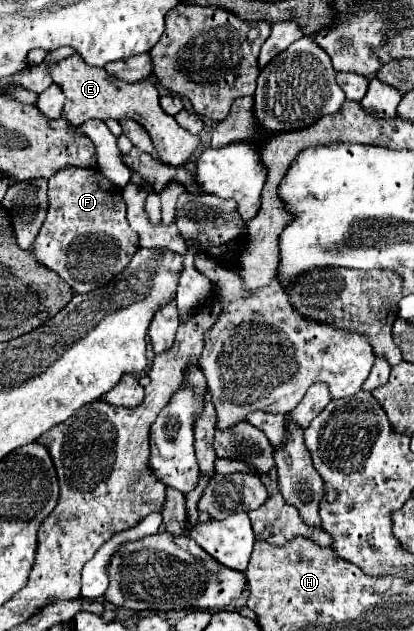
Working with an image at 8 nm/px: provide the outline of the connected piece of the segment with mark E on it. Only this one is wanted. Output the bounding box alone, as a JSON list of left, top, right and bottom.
[51,55,199,165]

